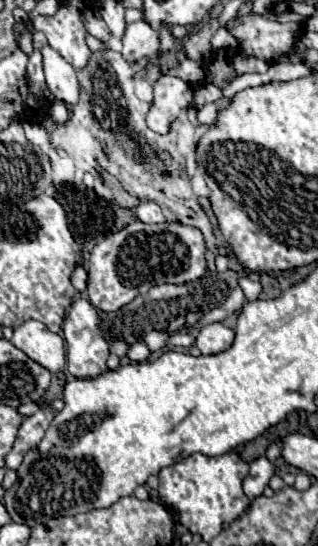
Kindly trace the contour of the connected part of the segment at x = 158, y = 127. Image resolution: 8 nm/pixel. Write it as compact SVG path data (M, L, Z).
M160 74L154 82L154 100L146 112L148 128L158 134L168 134L180 112L192 104L196 88L180 78Z

